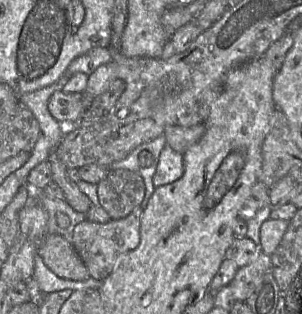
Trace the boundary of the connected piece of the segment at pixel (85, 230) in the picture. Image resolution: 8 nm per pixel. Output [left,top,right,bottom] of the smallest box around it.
[71,206,143,281]

